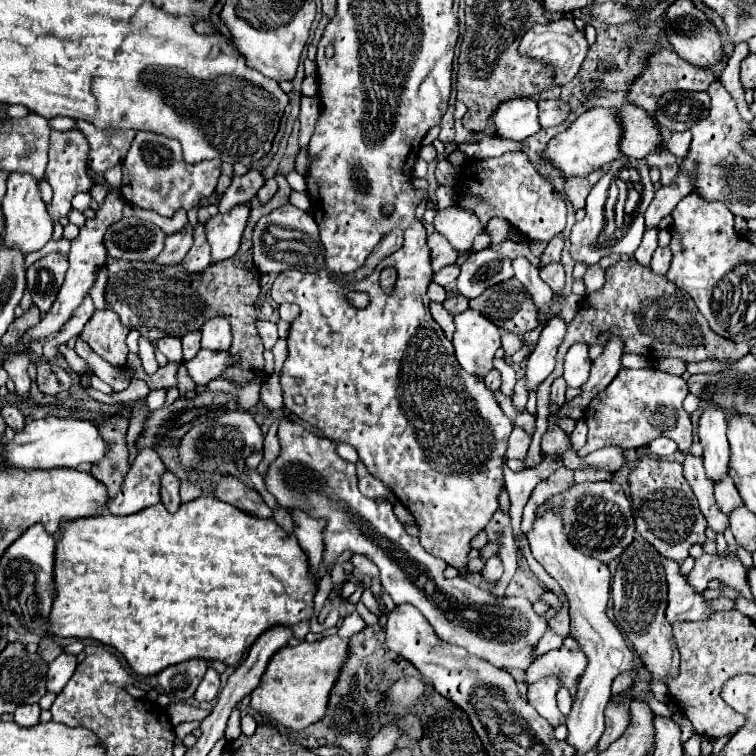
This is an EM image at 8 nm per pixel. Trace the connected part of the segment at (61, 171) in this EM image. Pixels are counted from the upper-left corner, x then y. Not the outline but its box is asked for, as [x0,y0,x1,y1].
[46,130,92,222]

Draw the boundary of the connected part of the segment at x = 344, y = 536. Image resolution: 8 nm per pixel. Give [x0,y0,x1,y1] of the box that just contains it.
[264,418,548,672]

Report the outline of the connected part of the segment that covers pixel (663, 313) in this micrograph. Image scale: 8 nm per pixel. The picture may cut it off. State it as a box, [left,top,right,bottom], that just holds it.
[526,260,752,466]

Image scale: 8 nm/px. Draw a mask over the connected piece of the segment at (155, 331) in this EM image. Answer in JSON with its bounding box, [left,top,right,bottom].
[106,174,292,384]

